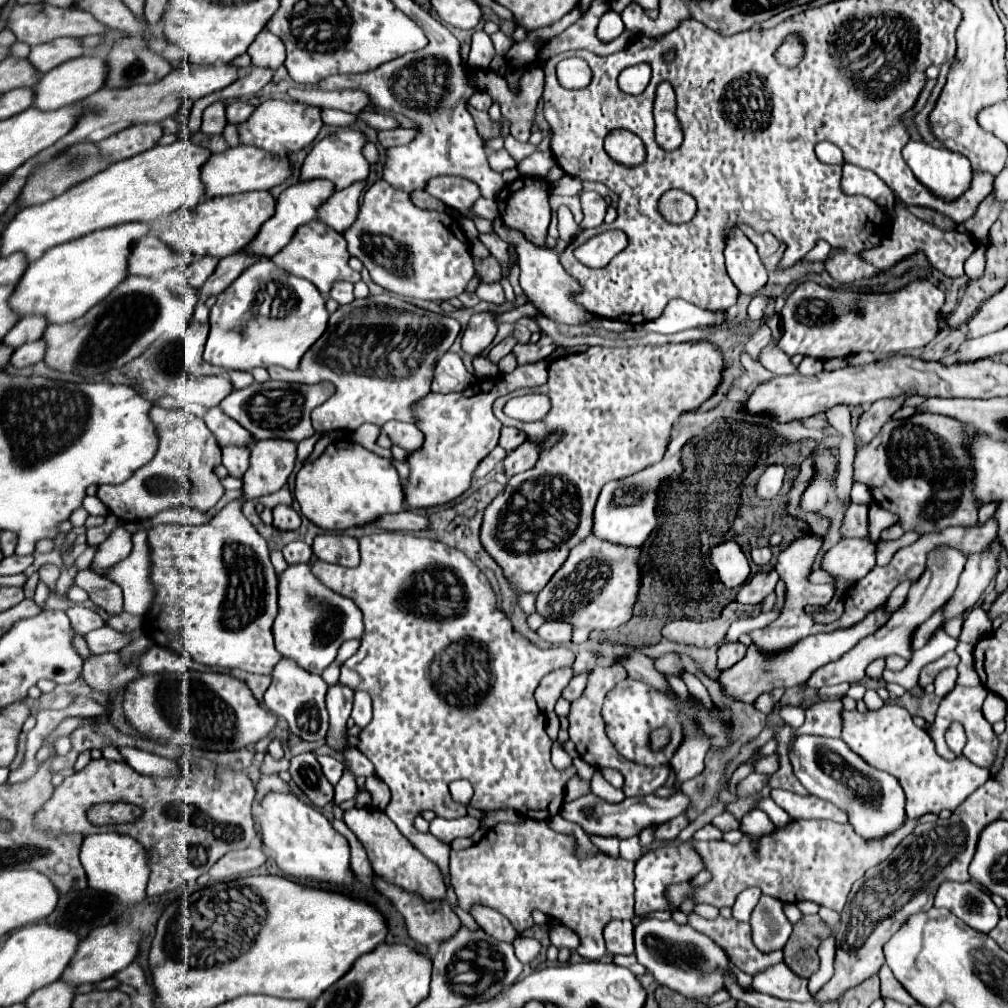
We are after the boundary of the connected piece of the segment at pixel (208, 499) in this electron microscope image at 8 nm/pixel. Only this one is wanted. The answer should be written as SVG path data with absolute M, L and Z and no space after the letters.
M153 406L149 418L155 424L159 448L153 460L141 466L127 482L117 486L99 486L97 498L115 514L121 522L141 522L153 518L157 512L173 506L189 506L207 512L223 496L223 486L215 476L215 466L221 464L221 448L203 422L203 418L187 410L165 410Z

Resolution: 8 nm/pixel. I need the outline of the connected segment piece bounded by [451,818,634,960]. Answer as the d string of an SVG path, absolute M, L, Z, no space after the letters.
M525 818L523 822L499 822L493 826L477 844L465 850L451 850L451 884L459 898L459 906L465 912L471 912L471 906L483 904L489 906L511 920L515 930L533 926L531 910L537 908L543 914L559 920L563 926L571 928L579 938L579 956L587 960L601 960L605 950L603 926L613 919L632 919L634 917L634 864L623 858L611 858L607 854L599 854L587 860L579 860L575 854L573 838L553 832L547 822L537 822Z

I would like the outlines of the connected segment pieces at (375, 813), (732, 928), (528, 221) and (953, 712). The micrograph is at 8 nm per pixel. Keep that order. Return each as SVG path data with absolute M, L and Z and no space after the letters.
M351 808L343 816L345 824L351 828L351 832L359 838L359 842L365 846L367 856L371 860L373 870L389 884L395 884L403 888L409 894L415 894L423 900L445 900L445 882L439 868L427 860L399 830L397 826L387 818L385 812L377 808Z
M689 912L687 918L689 918L689 926L719 942L719 946L723 946L723 950L729 954L731 962L749 976L755 976L761 970L767 970L769 966L783 962L781 950L765 954L753 946L751 926L747 922L739 922L735 918L723 918L723 916L717 916L715 920L707 920L703 916L697 916L695 912Z
M517 178L515 182L507 184L501 194L497 196L497 206L503 222L515 230L521 230L535 242L537 246L543 246L548 235L548 227L551 221L551 206L549 206L549 190L551 184L545 178Z
M955 686L943 700L941 700L941 706L937 710L937 718L935 722L929 726L929 736L933 738L935 742L935 748L937 748L937 754L943 756L945 760L953 760L955 754L953 750L947 746L945 742L945 732L949 730L951 722L959 722L963 728L965 728L965 734L967 734L967 744L963 748L963 756L969 758L973 764L977 766L983 766L983 768L989 768L995 760L995 750L997 750L997 736L991 728L991 724L985 720L983 712L981 712L981 706L985 702L985 696L987 696L987 690L983 686Z

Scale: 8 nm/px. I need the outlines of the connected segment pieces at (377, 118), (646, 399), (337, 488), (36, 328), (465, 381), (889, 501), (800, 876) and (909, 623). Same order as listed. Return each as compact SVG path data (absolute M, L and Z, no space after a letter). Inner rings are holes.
M361 110L361 112L359 112L359 118L361 118L367 126L371 126L371 128L375 128L375 130L389 130L389 128L397 128L397 126L399 126L393 118L383 118L383 114L371 112L371 110Z
M685 342L663 346L633 346L633 348L605 348L591 346L587 352L561 356L549 362L549 380L533 388L531 392L547 394L551 398L551 410L543 420L521 422L509 418L503 408L507 400L519 396L514 391L499 397L493 404L493 412L503 426L515 426L525 432L527 440L543 442L549 432L563 432L563 438L551 450L543 450L537 464L509 478L507 486L493 498L483 512L481 544L487 554L501 566L503 576L515 592L537 594L567 560L567 554L583 538L591 534L591 510L595 508L599 490L609 480L619 480L635 472L645 470L659 462L665 454L667 440L671 436L673 418L697 408L705 402L719 384L723 370L723 352L709 342ZM603 412L613 412L613 422L603 418Z
M337 440L329 444L319 458L305 462L297 472L295 498L303 516L327 530L365 526L385 512L405 508L401 480L393 464L353 440Z
M41 316L21 318L21 320L7 332L7 336L3 338L3 344L11 346L11 348L21 348L21 346L27 344L27 342L39 340L45 328L47 328L47 322L45 322L45 318L41 318Z
M447 352L439 358L433 370L433 392L463 392L473 382L473 374L469 374L461 362L461 358L453 352Z
M919 410L905 420L889 420L881 432L863 448L857 450L853 462L853 480L869 486L873 500L887 512L899 518L899 526L921 536L945 530L949 526L975 526L977 510L971 502L971 462L967 462L967 452L963 450L967 436L973 432L969 424L959 420L931 414Z
M831 820L789 822L785 828L763 836L757 848L747 838L739 842L741 850L737 850L739 846L731 846L725 840L695 842L695 849L701 854L705 868L713 874L713 880L703 890L693 894L695 902L705 902L715 908L733 906L741 890L749 886L759 886L763 894L773 896L781 902L811 900L815 904L841 912L853 882L859 880L869 868L887 860L897 842L905 838L911 828L915 828L915 824L915 820L907 820L899 832L889 834L879 842L863 842L863 838L859 838L851 830L851 826L837 824Z
M935 548L927 560L927 570L925 574L919 578L919 582L913 582L909 594L907 594L907 600L903 602L901 608L897 608L891 618L887 620L887 624L883 624L877 632L865 636L863 640L859 640L859 644L855 648L851 648L847 654L843 654L843 658L835 660L835 662L829 662L827 666L821 666L819 670L813 672L813 676L803 684L805 688L823 688L823 686L831 686L831 684L843 684L843 682L849 682L849 684L857 684L865 678L865 668L869 662L877 660L877 658L883 658L883 654L897 654L905 660L911 660L911 654L913 654L913 646L911 646L911 640L913 640L913 634L915 630L933 614L937 612L945 602L947 598L953 594L955 586L957 586L957 580L959 580L959 574L963 572L963 566L965 566L965 558L963 554L959 554L959 550L953 550L953 548Z

